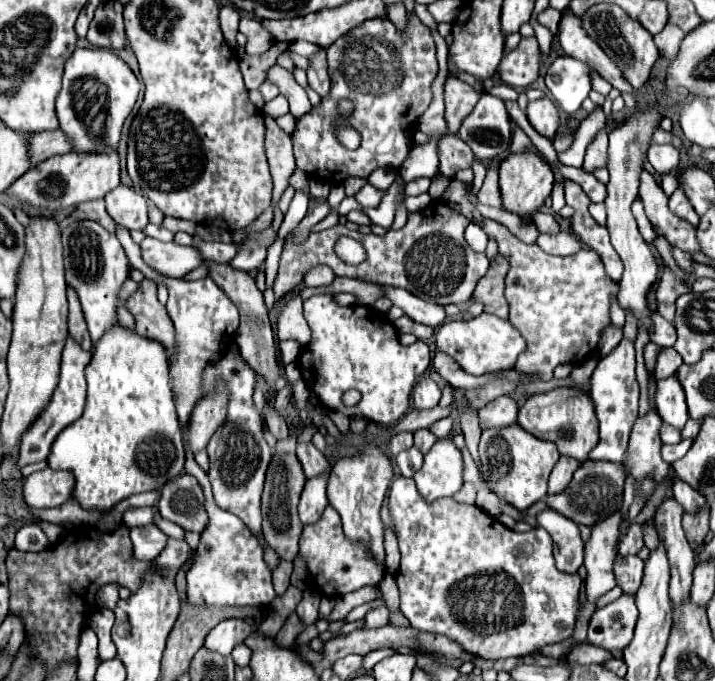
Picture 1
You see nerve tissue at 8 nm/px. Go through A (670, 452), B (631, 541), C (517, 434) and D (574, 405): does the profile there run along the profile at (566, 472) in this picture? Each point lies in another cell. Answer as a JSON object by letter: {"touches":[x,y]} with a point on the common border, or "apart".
{"A":"apart","B":"apart","C":{"touches":[550,475]},"D":{"touches":[571,457]}}

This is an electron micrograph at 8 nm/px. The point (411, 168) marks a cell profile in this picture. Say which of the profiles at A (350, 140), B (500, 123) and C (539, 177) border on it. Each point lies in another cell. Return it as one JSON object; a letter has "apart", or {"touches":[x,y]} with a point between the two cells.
{"A":"apart","B":"apart","C":"apart"}

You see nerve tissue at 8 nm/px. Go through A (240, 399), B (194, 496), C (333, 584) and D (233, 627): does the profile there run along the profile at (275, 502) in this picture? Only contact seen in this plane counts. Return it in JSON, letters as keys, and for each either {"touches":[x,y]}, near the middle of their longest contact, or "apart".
{"A":{"touches":[262,491]},"B":"apart","C":{"touches":[299,539]},"D":"apart"}

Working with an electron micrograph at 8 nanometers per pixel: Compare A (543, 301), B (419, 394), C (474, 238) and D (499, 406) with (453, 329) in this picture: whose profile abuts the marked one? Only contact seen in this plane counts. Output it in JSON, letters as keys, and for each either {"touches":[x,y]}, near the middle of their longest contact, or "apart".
{"A":{"touches":[522,336]},"B":"apart","C":"apart","D":"apart"}

